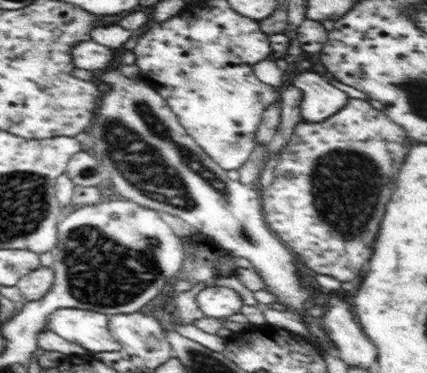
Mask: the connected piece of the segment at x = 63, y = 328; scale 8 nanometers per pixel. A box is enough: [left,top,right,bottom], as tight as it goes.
[46,308,121,354]

